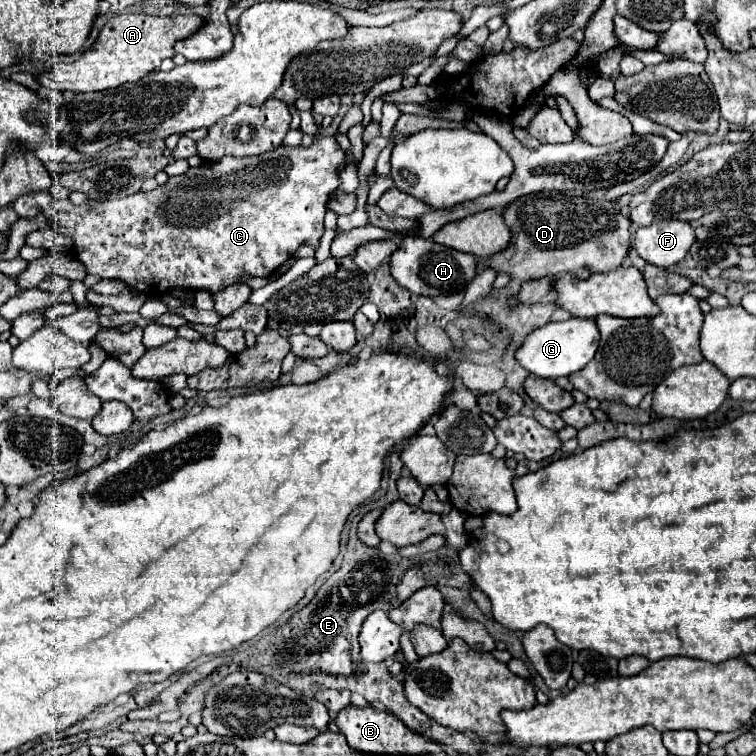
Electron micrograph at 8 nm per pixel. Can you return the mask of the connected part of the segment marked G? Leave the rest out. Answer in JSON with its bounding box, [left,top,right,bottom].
[516,317,600,379]

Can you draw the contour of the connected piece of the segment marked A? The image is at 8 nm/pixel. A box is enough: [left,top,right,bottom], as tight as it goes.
[36,15,204,91]

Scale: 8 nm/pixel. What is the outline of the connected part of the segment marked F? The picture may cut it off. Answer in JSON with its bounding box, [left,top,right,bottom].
[634,221,694,267]

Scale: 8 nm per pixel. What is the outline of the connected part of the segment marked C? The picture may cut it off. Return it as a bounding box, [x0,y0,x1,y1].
[42,137,344,295]

